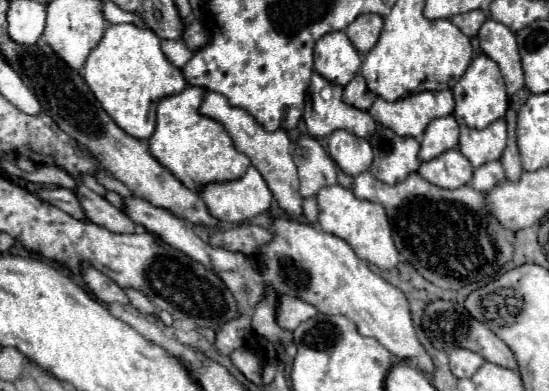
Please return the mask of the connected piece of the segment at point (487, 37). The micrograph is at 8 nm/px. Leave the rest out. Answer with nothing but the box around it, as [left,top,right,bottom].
[478,18,524,102]

